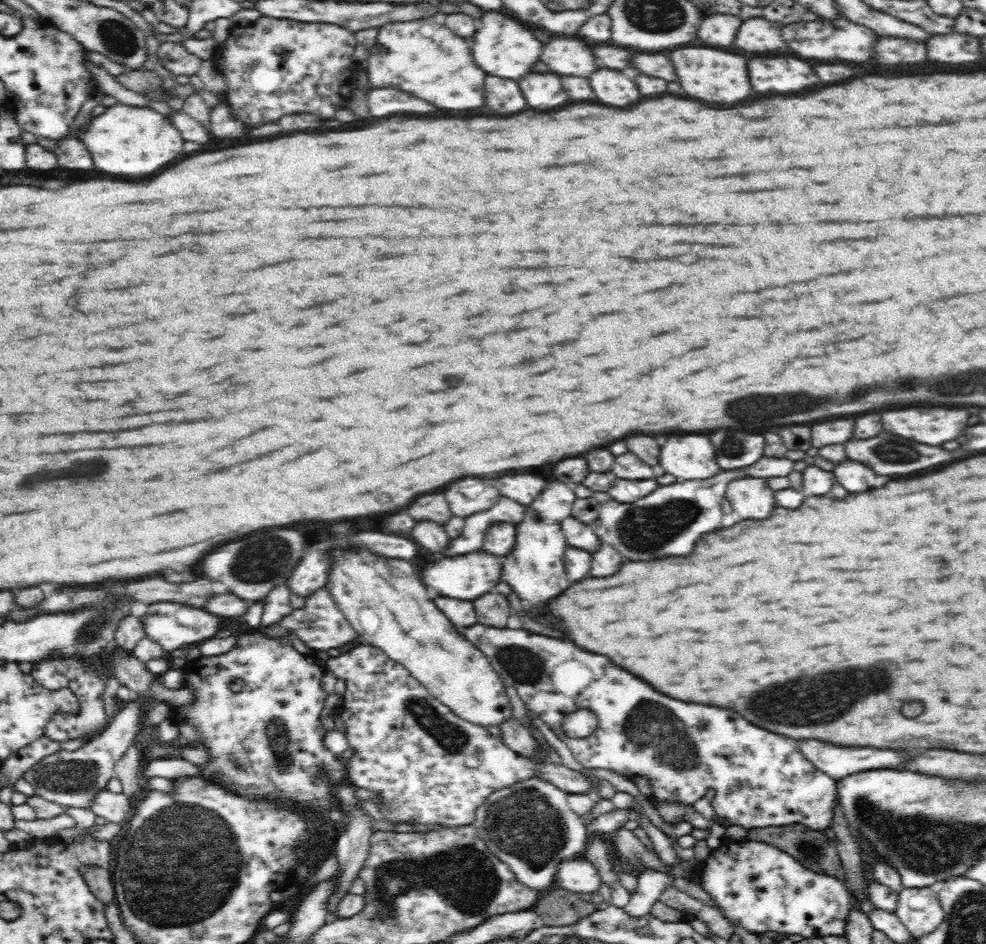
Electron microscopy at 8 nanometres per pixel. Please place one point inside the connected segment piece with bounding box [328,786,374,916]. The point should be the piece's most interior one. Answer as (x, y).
(351, 847)

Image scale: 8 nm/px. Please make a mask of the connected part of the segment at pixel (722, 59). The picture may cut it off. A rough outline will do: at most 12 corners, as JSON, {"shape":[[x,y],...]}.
{"shape":[[716,48],[666,56],[688,98],[732,104],[750,96],[746,60]]}

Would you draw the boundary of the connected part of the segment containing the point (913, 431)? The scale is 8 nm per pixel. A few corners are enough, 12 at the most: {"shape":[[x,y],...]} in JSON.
{"shape":[[906,408],[880,414],[880,426],[922,444],[960,436],[964,410]]}

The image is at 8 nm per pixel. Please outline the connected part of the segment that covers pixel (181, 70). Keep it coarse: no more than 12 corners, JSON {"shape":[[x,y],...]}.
{"shape":[[164,42],[157,57],[174,75],[196,75],[203,64],[181,42]]}

